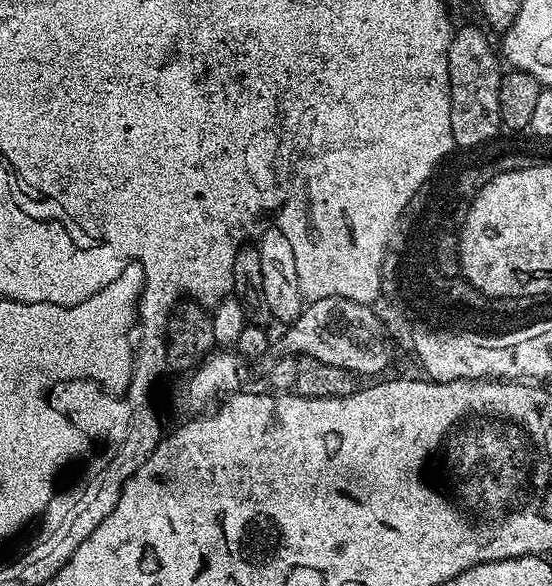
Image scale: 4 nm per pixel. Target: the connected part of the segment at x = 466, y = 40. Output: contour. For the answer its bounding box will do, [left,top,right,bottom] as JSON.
[448,24,504,148]

